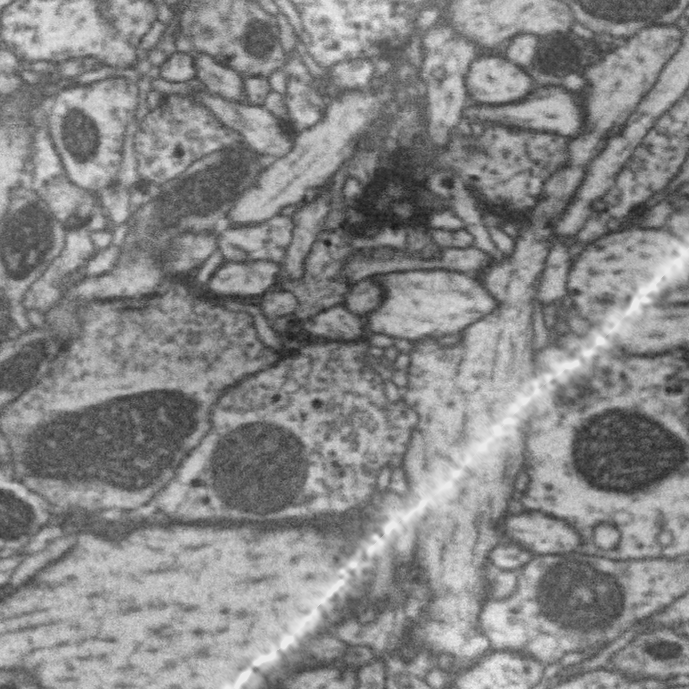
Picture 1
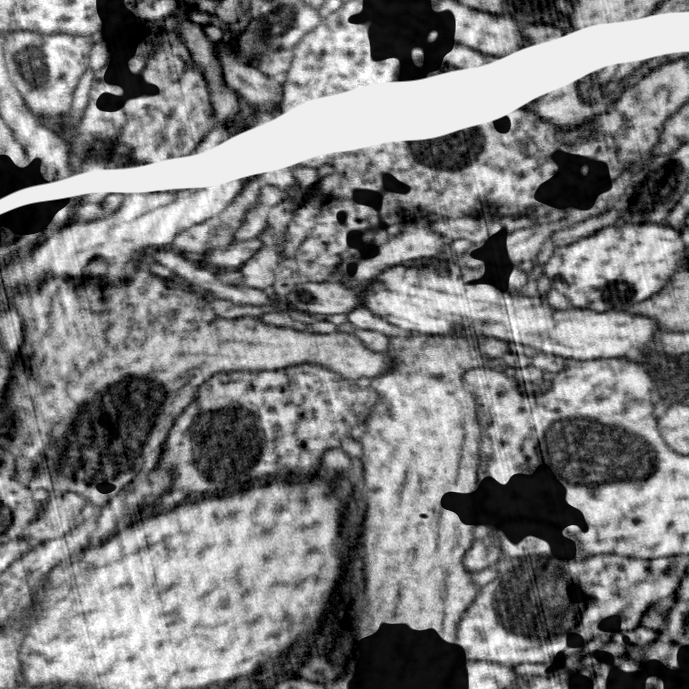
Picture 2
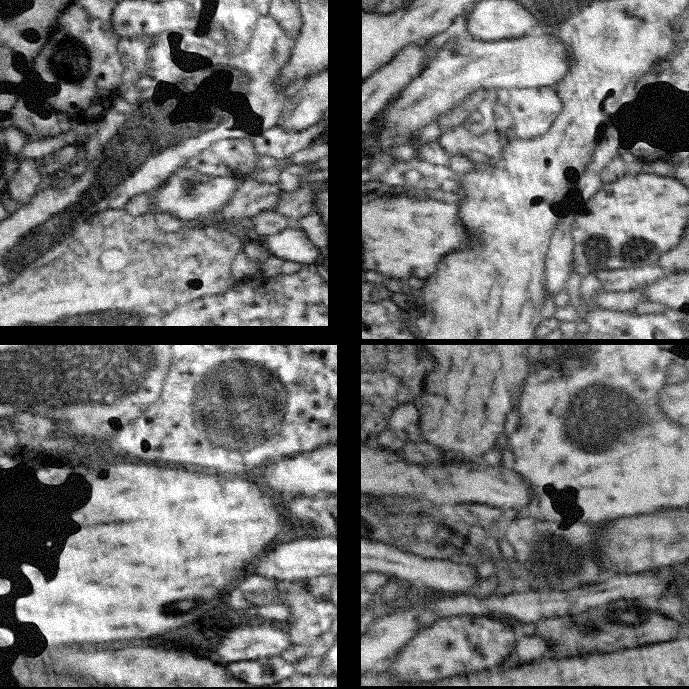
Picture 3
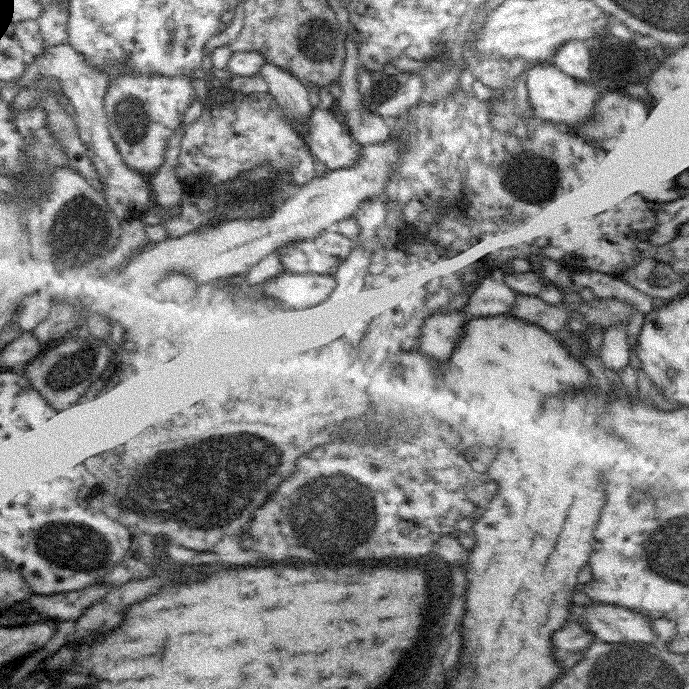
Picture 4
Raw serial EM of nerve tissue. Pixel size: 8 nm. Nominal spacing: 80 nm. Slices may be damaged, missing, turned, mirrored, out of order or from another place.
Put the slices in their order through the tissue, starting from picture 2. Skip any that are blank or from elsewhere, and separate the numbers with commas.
2, 4, 1, 3

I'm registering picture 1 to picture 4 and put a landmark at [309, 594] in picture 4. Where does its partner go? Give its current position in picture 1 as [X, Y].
[242, 551]

